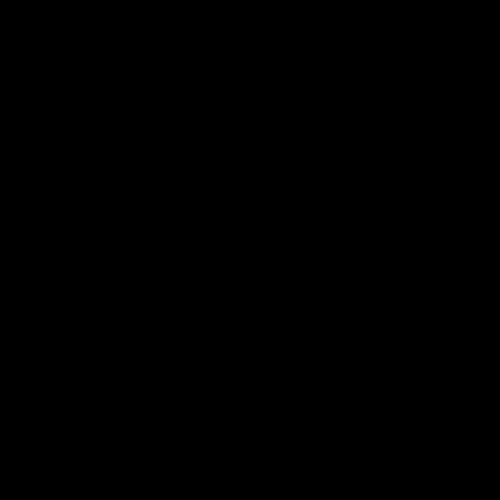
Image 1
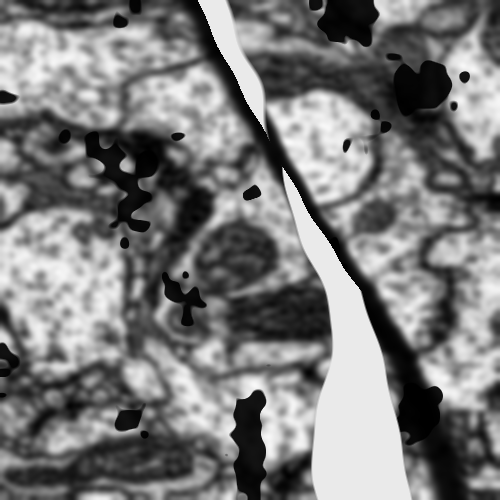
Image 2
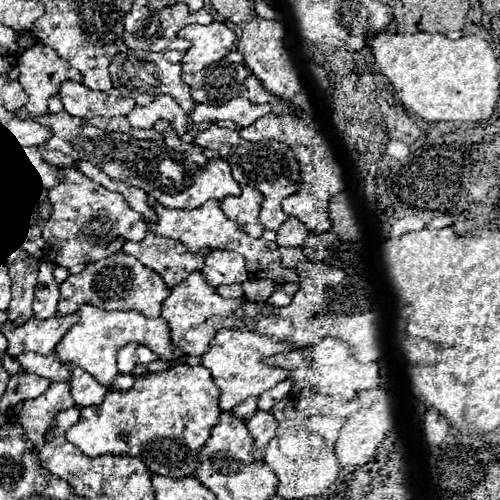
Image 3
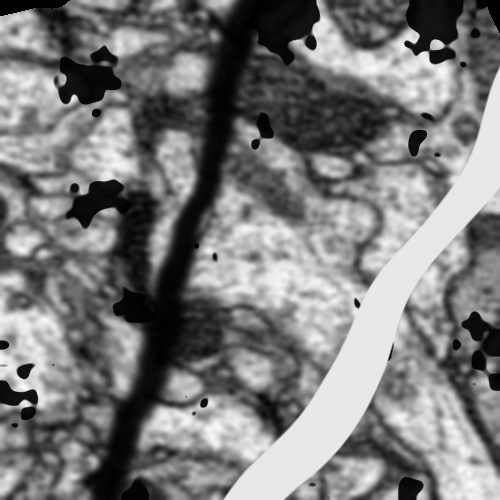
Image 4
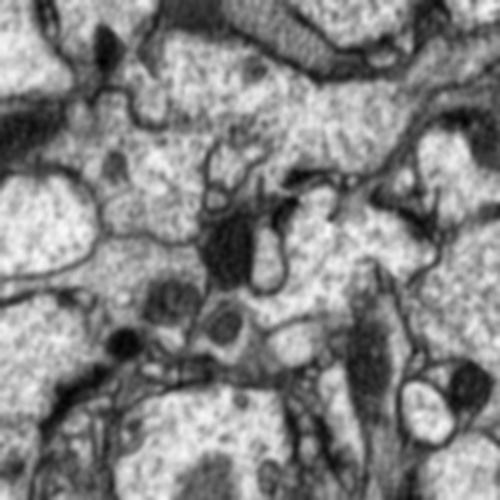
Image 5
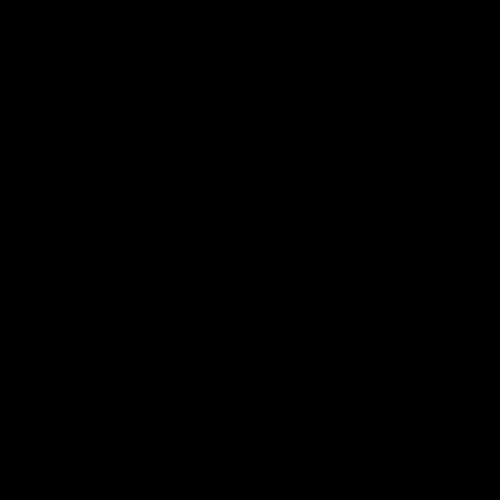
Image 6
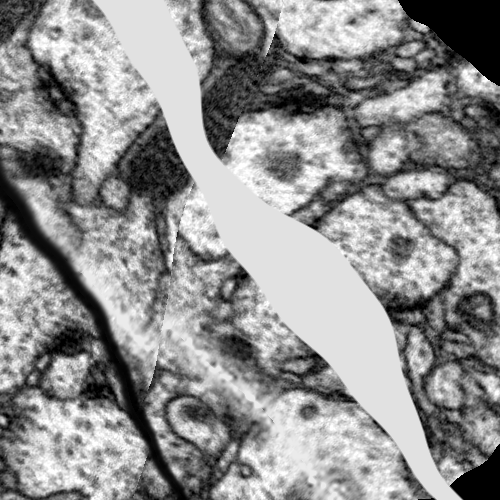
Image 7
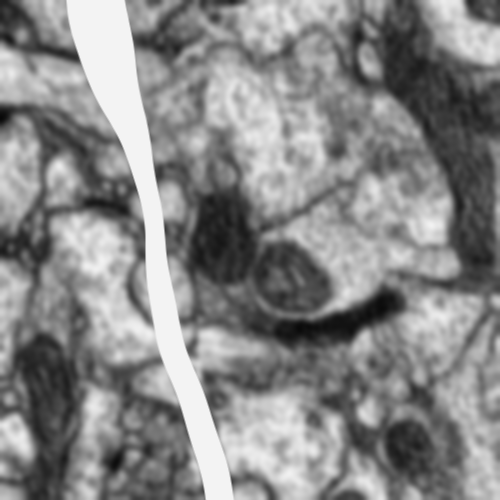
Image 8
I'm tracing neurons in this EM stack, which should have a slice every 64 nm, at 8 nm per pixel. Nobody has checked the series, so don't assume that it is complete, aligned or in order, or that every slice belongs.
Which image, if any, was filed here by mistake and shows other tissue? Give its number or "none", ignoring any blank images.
3

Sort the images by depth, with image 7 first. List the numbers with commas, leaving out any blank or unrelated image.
7, 5, 2, 8, 4

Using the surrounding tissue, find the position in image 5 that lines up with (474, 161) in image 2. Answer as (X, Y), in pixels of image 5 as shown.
(61, 78)

